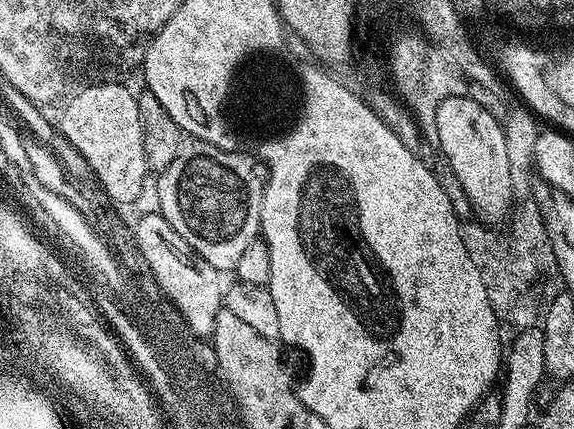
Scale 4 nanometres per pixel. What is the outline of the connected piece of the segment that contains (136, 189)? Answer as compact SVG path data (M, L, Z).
M98 83L95 87L86 87L82 92L71 94L65 100L66 108L62 111L62 126L60 132L71 142L84 157L98 179L99 185L115 205L129 205L137 201L147 186L148 168L144 153L144 133L140 121L140 109L135 92L130 92L122 83Z

